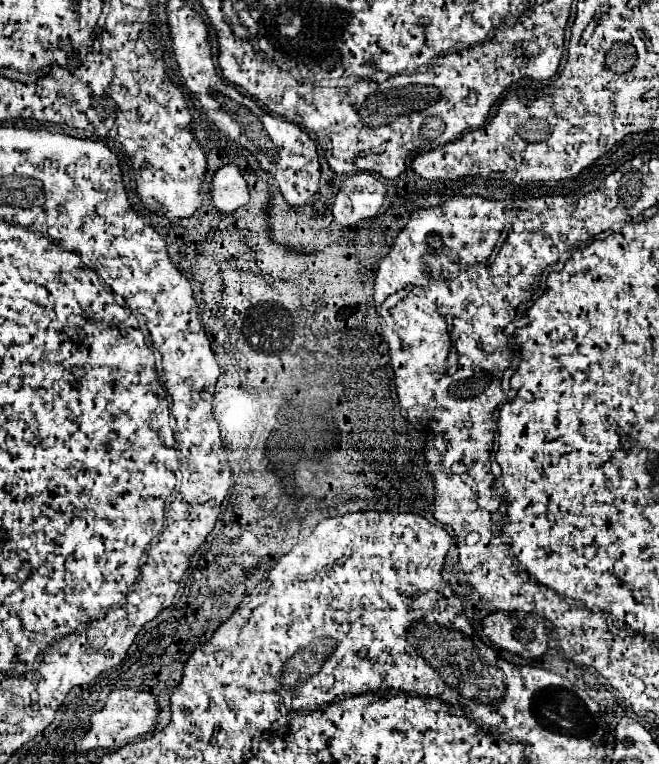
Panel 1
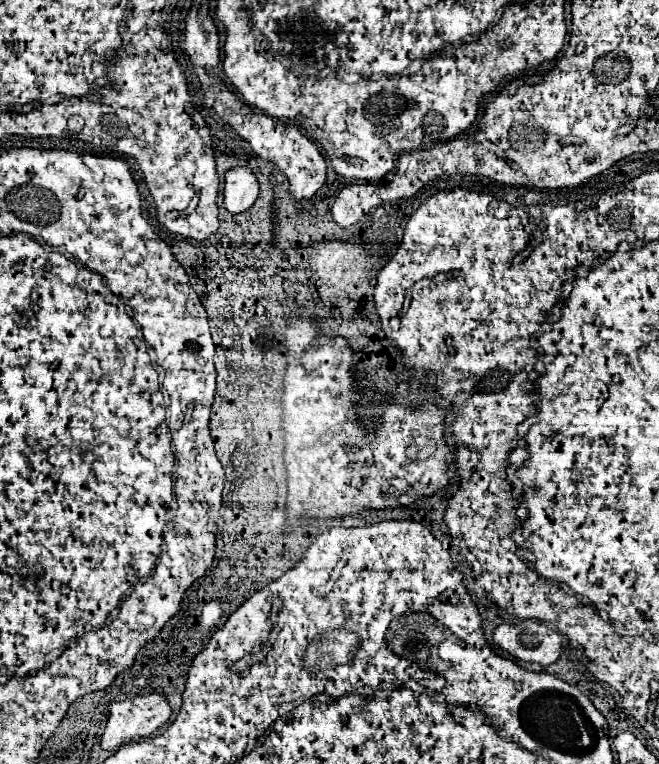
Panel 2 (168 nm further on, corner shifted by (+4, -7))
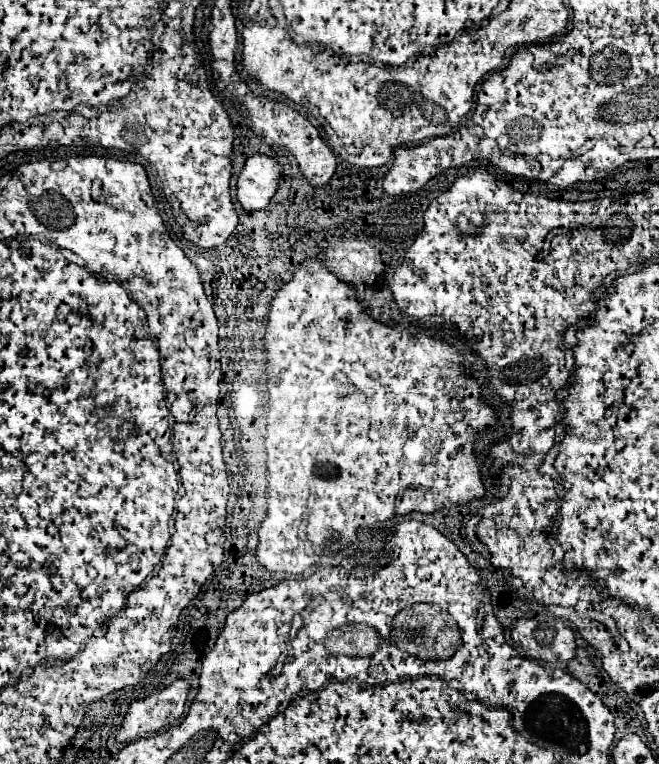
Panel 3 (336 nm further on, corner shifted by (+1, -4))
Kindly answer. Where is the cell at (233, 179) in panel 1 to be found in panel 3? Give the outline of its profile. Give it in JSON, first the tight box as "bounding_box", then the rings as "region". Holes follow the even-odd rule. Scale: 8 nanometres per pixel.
{"bounding_box":[236,155,280,211],"region":[[[252,155],[238,175],[236,199],[246,211],[264,209],[280,179],[280,165],[266,155]]]}

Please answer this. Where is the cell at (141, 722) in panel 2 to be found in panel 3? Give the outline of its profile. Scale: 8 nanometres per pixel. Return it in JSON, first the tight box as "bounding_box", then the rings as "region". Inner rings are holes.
{"bounding_box":[120,679,188,743],"region":[[[176,679],[168,687],[146,699],[130,701],[128,717],[124,717],[120,725],[120,743],[130,743],[132,739],[156,733],[178,721],[184,713],[188,687],[188,681]]]}

